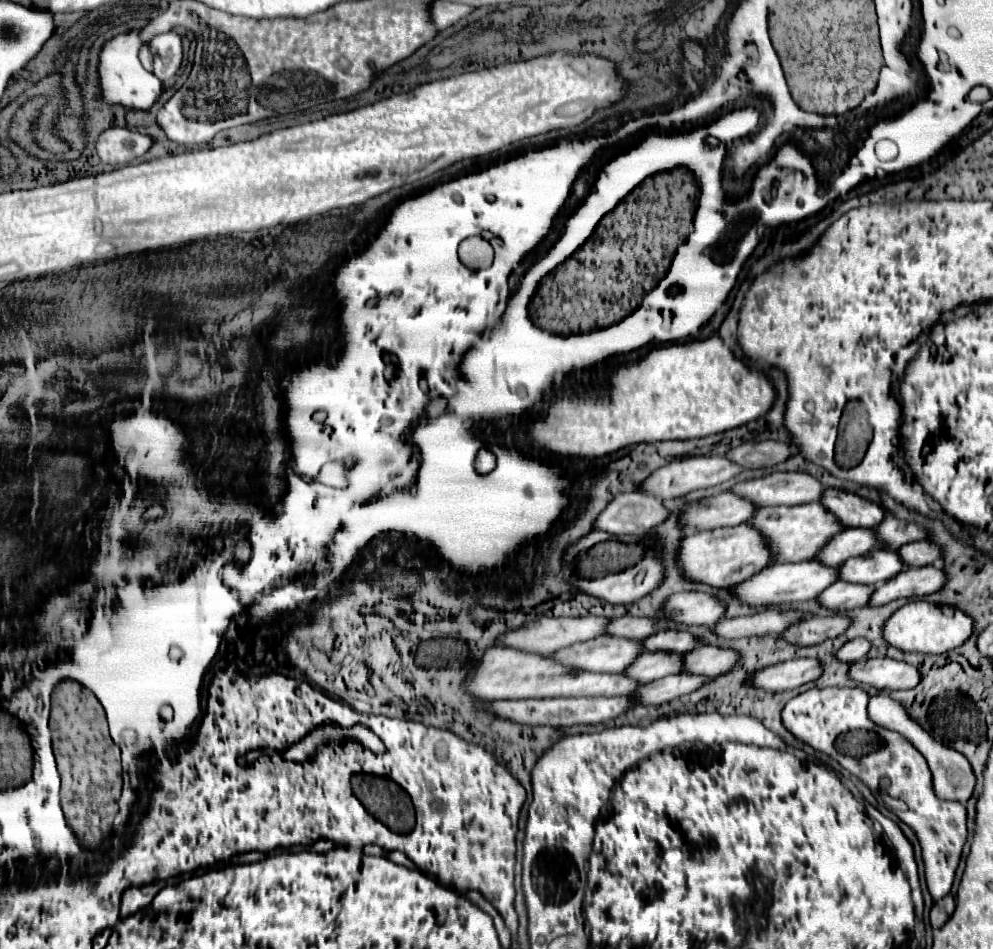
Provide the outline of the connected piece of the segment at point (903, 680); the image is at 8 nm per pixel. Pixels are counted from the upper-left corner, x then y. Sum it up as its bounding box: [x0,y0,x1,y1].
[848,658,920,690]

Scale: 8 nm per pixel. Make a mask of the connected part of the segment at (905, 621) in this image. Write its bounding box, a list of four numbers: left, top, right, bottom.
[882,600,972,654]

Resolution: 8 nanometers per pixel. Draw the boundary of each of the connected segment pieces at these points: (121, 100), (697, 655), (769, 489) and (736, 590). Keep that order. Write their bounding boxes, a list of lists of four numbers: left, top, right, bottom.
[[100,30,162,110],[684,646,736,676],[728,472,824,506],[730,560,838,608]]

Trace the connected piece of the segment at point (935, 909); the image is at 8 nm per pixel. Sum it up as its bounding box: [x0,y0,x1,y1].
[930,896,954,930]

